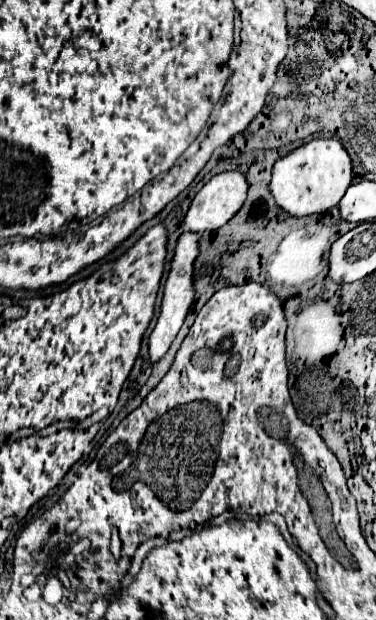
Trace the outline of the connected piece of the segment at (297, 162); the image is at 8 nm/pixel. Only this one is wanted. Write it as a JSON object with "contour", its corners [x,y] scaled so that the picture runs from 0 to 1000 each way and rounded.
{"contour":[[[830,224],[824,231],[771,244],[766,250],[734,256],[723,269],[718,289],[718,311],[745,337],[782,350],[862,344],[899,331],[920,305],[936,292],[936,263],[894,224]]]}

